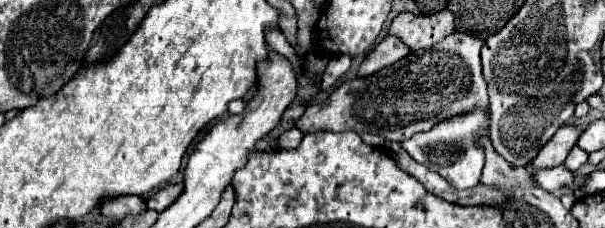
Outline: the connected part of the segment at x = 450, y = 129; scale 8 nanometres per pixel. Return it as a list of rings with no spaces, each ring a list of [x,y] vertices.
[[[473,113],[471,117],[457,117],[455,121],[443,121],[443,125],[437,125],[435,129],[427,133],[417,133],[415,137],[401,143],[401,149],[405,149],[417,163],[429,167],[431,171],[439,173],[447,183],[451,183],[455,189],[469,189],[479,183],[485,153],[483,149],[473,145],[473,135],[479,127],[487,125],[487,117],[483,113]]]

